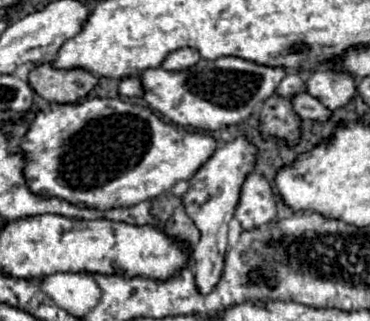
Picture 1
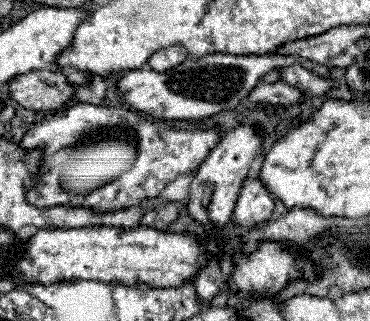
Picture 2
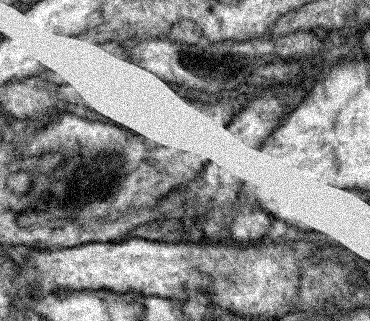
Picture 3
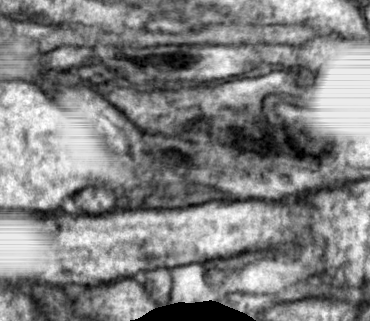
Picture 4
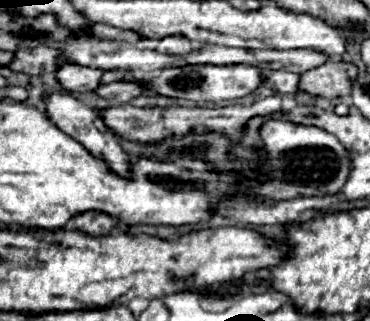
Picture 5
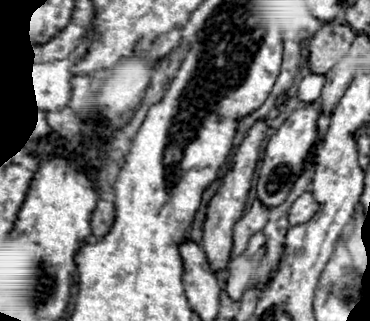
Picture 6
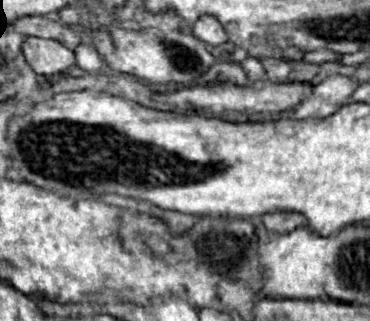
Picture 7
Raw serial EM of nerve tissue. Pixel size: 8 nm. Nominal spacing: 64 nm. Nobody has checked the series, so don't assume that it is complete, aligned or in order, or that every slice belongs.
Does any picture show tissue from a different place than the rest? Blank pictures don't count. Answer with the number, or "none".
none

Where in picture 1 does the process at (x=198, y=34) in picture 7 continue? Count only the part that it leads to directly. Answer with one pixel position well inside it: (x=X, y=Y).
(x=178, y=61)

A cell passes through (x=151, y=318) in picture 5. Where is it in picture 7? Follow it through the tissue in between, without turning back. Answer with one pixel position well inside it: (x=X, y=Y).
(x=213, y=320)

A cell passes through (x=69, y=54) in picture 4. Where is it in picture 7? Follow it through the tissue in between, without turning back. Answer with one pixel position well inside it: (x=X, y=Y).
(x=279, y=72)

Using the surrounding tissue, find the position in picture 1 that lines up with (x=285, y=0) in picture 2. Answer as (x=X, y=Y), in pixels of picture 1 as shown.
(x=305, y=8)

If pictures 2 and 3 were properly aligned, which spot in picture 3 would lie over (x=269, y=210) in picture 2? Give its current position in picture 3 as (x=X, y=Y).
(x=263, y=225)

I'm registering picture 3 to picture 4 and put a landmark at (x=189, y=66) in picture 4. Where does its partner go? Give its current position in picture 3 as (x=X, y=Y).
(x=176, y=63)

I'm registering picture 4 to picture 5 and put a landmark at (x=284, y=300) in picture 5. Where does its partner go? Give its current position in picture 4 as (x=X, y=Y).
(x=287, y=274)

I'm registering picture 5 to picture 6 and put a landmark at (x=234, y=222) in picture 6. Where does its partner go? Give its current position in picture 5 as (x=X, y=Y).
(x=137, y=102)

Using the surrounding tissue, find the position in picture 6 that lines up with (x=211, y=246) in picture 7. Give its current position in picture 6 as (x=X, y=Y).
(x=99, y=143)

